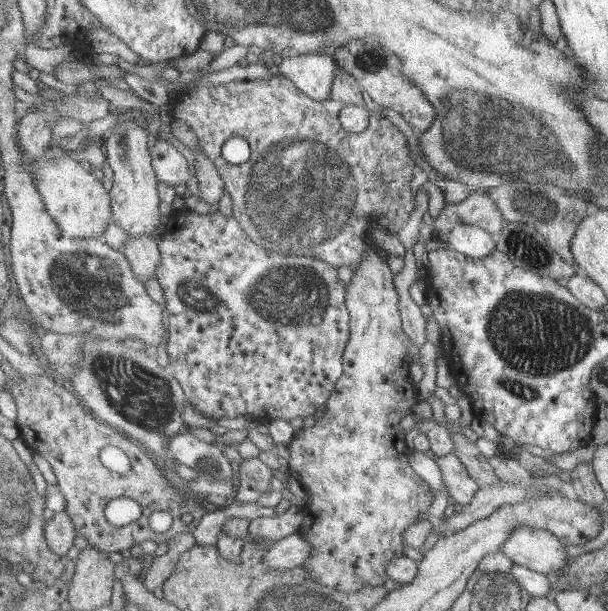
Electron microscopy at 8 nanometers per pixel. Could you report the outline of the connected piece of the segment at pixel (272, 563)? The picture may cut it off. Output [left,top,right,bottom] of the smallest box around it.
[264,533,310,569]

